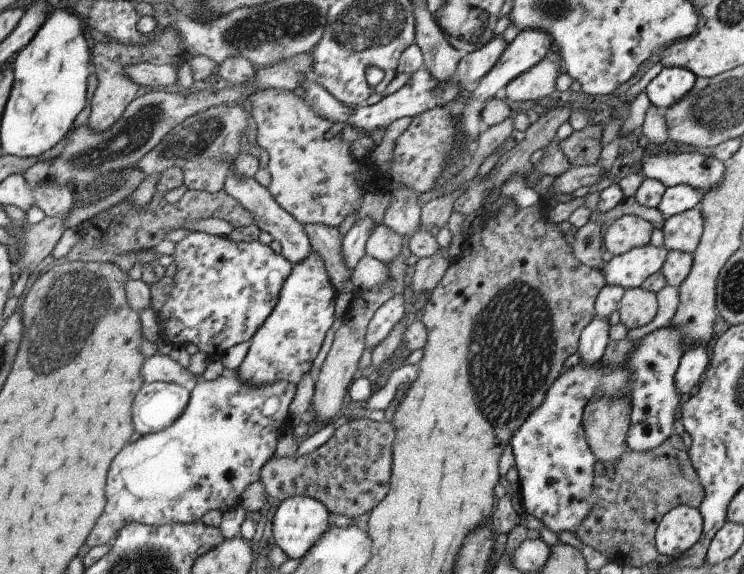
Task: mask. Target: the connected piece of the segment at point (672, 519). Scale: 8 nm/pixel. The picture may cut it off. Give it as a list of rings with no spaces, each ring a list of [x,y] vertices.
[[[678,505],[662,517],[654,533],[654,546],[659,555],[679,557],[697,540],[702,532],[702,519],[697,509]]]

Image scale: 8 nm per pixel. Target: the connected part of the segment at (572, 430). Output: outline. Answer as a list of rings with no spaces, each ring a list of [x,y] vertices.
[[[671,324],[661,326],[653,332],[649,332],[643,339],[635,344],[623,358],[621,366],[601,366],[601,362],[585,366],[577,364],[569,368],[567,372],[560,374],[555,383],[546,393],[544,402],[537,408],[511,436],[508,445],[515,458],[517,469],[518,493],[521,500],[523,513],[535,517],[548,531],[552,533],[573,530],[581,524],[581,520],[591,510],[591,498],[593,492],[593,464],[594,457],[585,442],[585,434],[581,425],[582,414],[589,398],[593,396],[609,396],[613,398],[629,398],[631,404],[630,426],[626,433],[626,447],[633,451],[645,451],[668,441],[673,434],[673,424],[677,419],[679,409],[679,394],[673,386],[674,375],[678,368],[679,360],[683,355],[683,334]]]

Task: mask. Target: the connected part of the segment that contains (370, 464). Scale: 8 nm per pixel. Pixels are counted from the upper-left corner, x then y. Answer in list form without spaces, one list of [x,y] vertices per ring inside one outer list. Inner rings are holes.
[[[367,418],[353,419],[341,424],[333,435],[316,450],[308,454],[289,458],[272,458],[259,472],[259,482],[266,495],[280,502],[294,495],[306,495],[321,502],[330,516],[357,518],[370,513],[390,491],[391,446],[394,433],[389,421],[372,422]]]

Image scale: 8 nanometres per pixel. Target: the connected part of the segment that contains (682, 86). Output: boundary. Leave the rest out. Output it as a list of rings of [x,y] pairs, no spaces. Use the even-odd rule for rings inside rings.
[[[662,67],[660,72],[644,89],[650,105],[654,107],[671,107],[676,101],[691,91],[696,77],[680,67]]]

